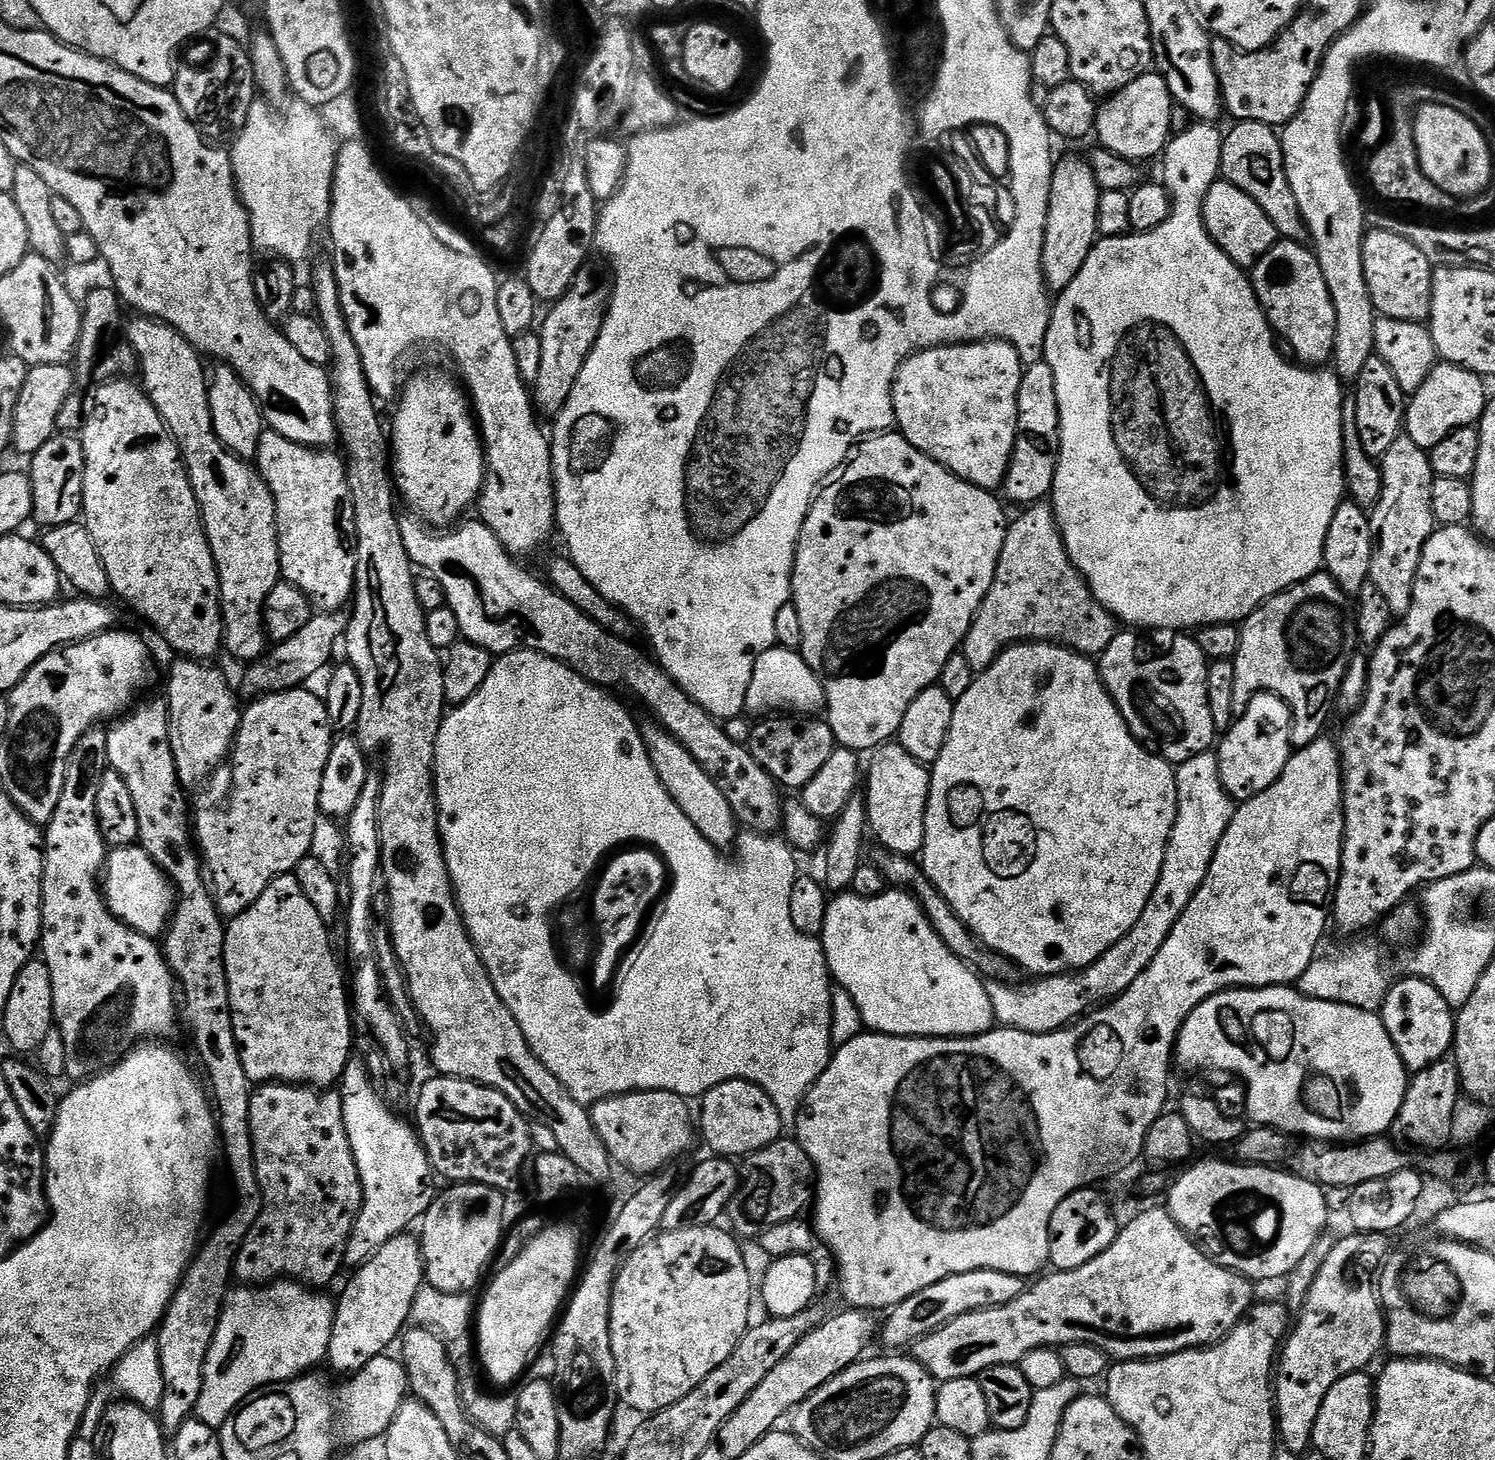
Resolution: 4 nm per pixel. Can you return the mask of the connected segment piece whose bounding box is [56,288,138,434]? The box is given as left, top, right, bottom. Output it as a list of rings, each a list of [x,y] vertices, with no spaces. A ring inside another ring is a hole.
[[[115,288],[93,290],[82,302],[80,337],[74,353],[74,388],[66,398],[62,410],[58,410],[56,431],[60,434],[76,434],[83,429],[86,415],[86,400],[79,396],[88,387],[117,378],[128,378],[137,371],[138,361],[127,335],[122,331],[126,316],[120,313],[122,301]]]

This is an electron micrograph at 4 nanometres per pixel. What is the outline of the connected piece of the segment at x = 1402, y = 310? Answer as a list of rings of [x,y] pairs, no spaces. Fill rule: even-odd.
[[[1373,227],[1364,238],[1362,266],[1372,305],[1380,316],[1415,324],[1427,321],[1432,305],[1434,264],[1418,246],[1414,246],[1414,242],[1406,242],[1406,238],[1390,234],[1390,230]]]

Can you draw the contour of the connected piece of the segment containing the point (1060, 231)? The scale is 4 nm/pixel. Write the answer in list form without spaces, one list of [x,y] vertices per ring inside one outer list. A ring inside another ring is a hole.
[[[1068,156],[1065,160],[1057,159],[1052,169],[1050,186],[1050,206],[1046,234],[1042,246],[1042,270],[1044,281],[1053,293],[1059,294],[1078,278],[1090,250],[1096,244],[1098,233],[1098,198],[1100,187],[1094,178],[1092,168],[1080,157]]]

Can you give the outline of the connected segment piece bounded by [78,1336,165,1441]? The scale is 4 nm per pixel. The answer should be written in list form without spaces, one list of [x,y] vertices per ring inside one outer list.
[[[151,1336],[139,1340],[116,1363],[110,1377],[101,1379],[93,1389],[83,1422],[80,1424],[79,1437],[84,1440],[97,1439],[101,1433],[106,1413],[117,1400],[140,1404],[144,1409],[154,1412],[159,1409],[165,1394],[165,1378],[162,1376],[160,1343],[157,1337]]]

